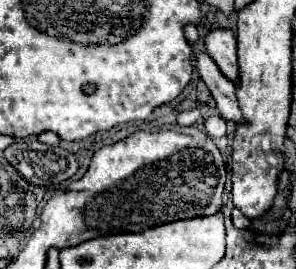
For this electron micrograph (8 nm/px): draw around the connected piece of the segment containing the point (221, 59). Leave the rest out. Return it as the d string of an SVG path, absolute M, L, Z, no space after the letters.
M230 28L210 30L204 38L204 44L206 44L206 52L218 64L220 72L228 80L238 82L238 56L236 56L236 36L234 36L234 32Z

